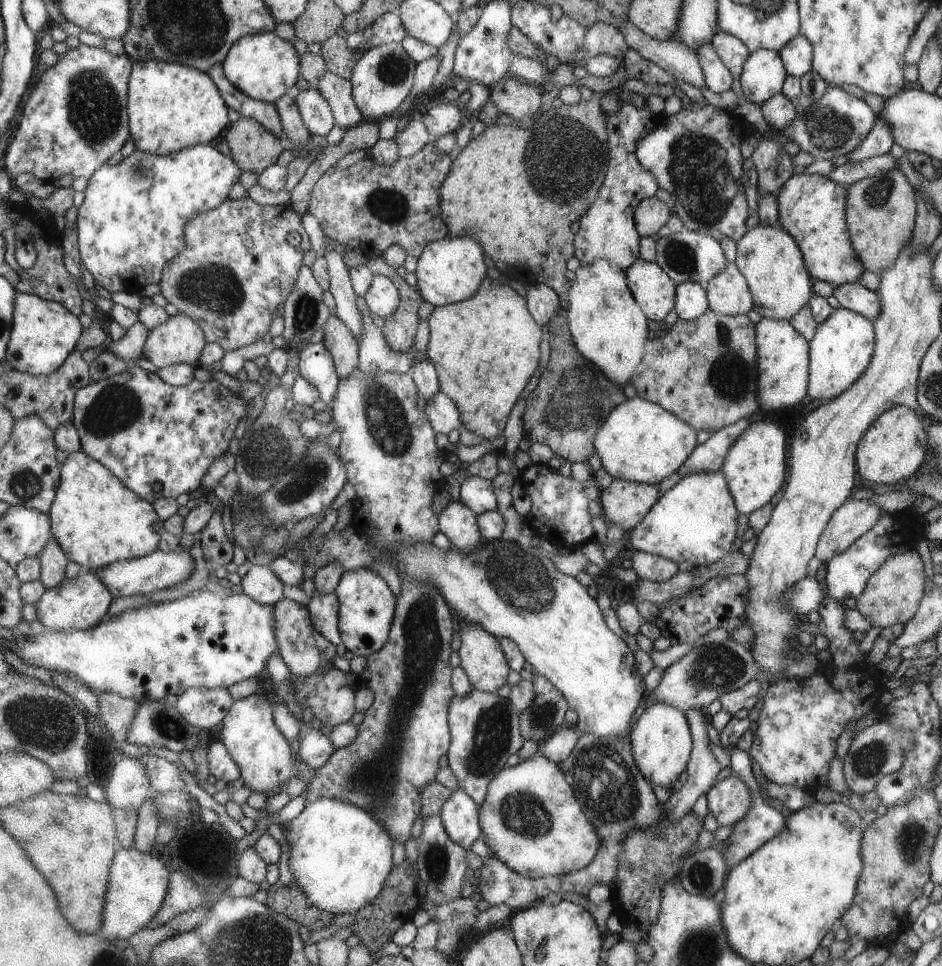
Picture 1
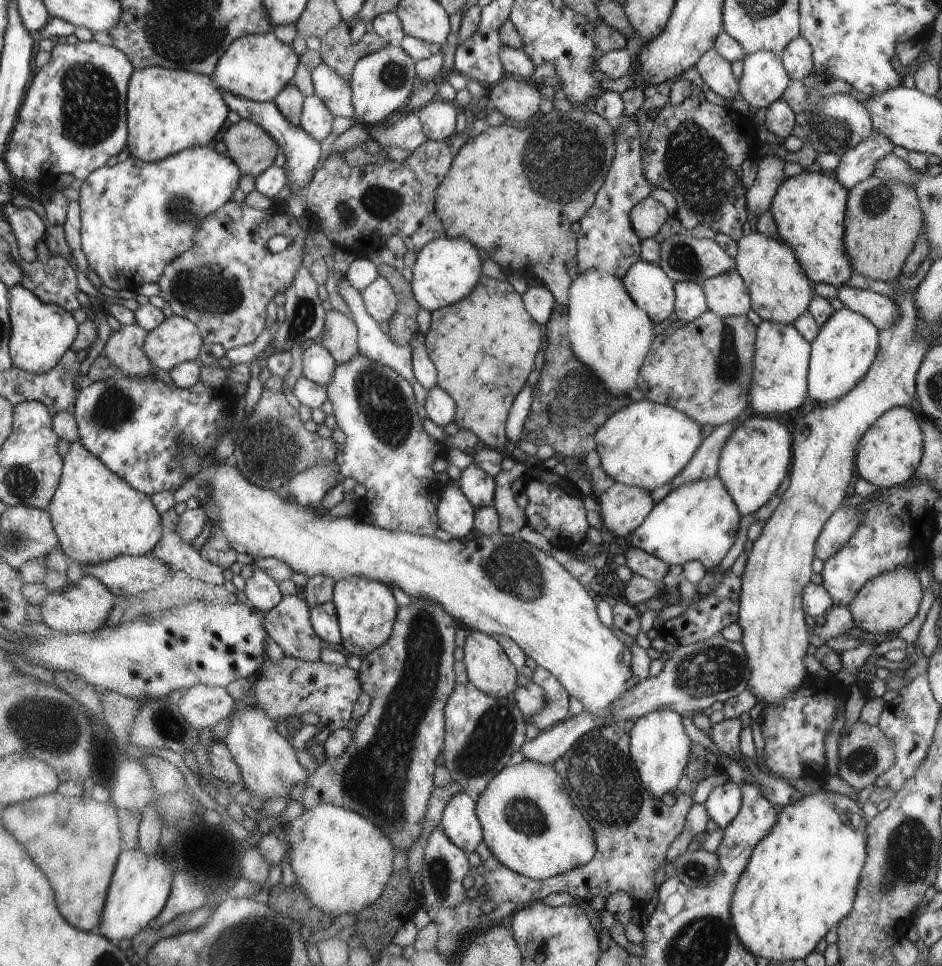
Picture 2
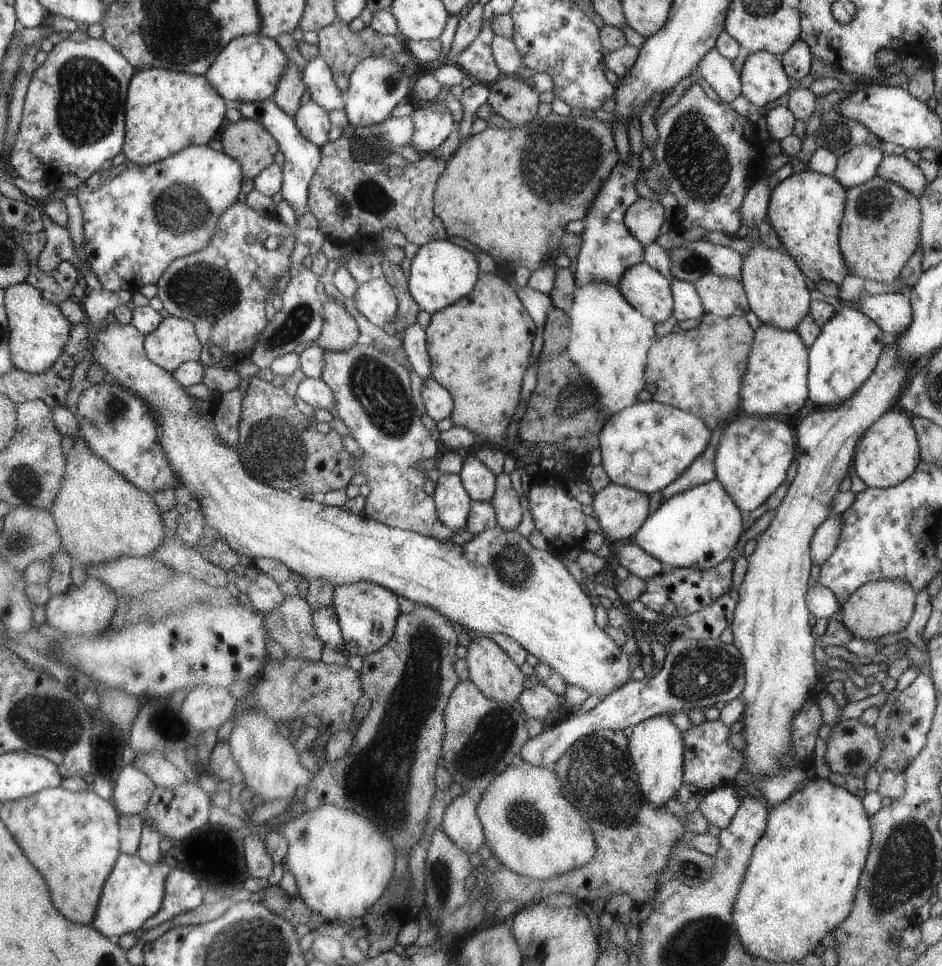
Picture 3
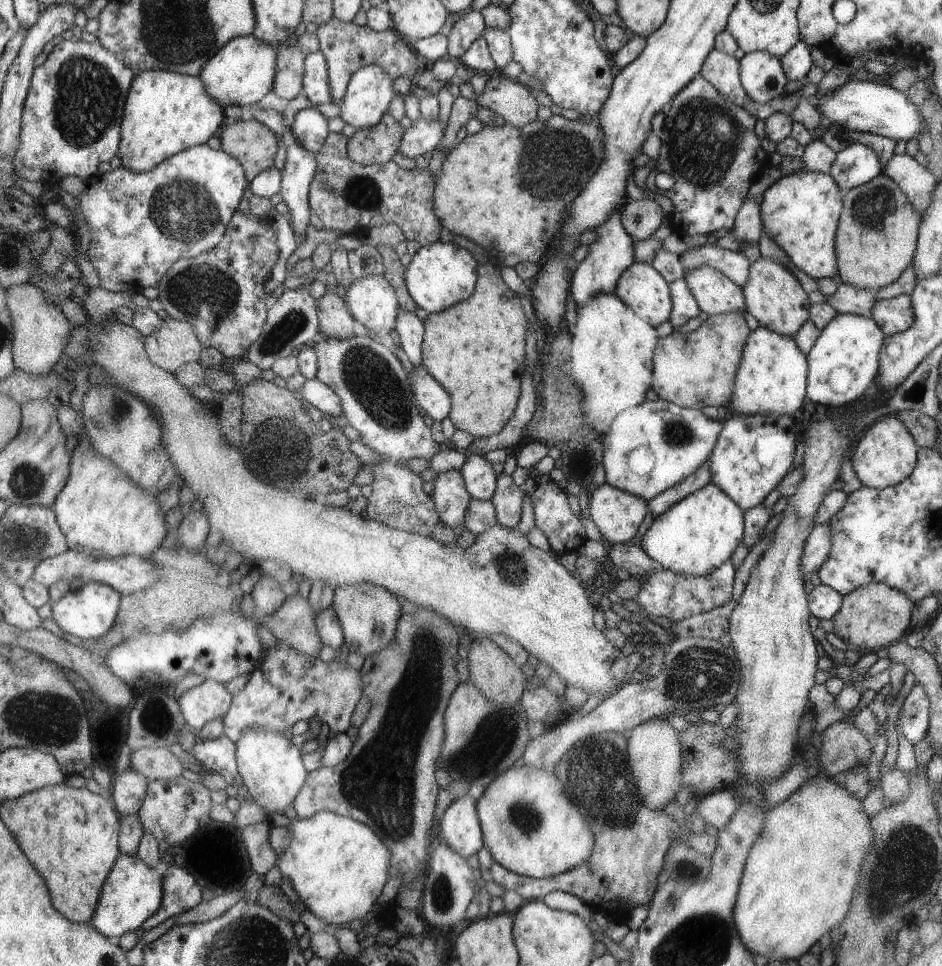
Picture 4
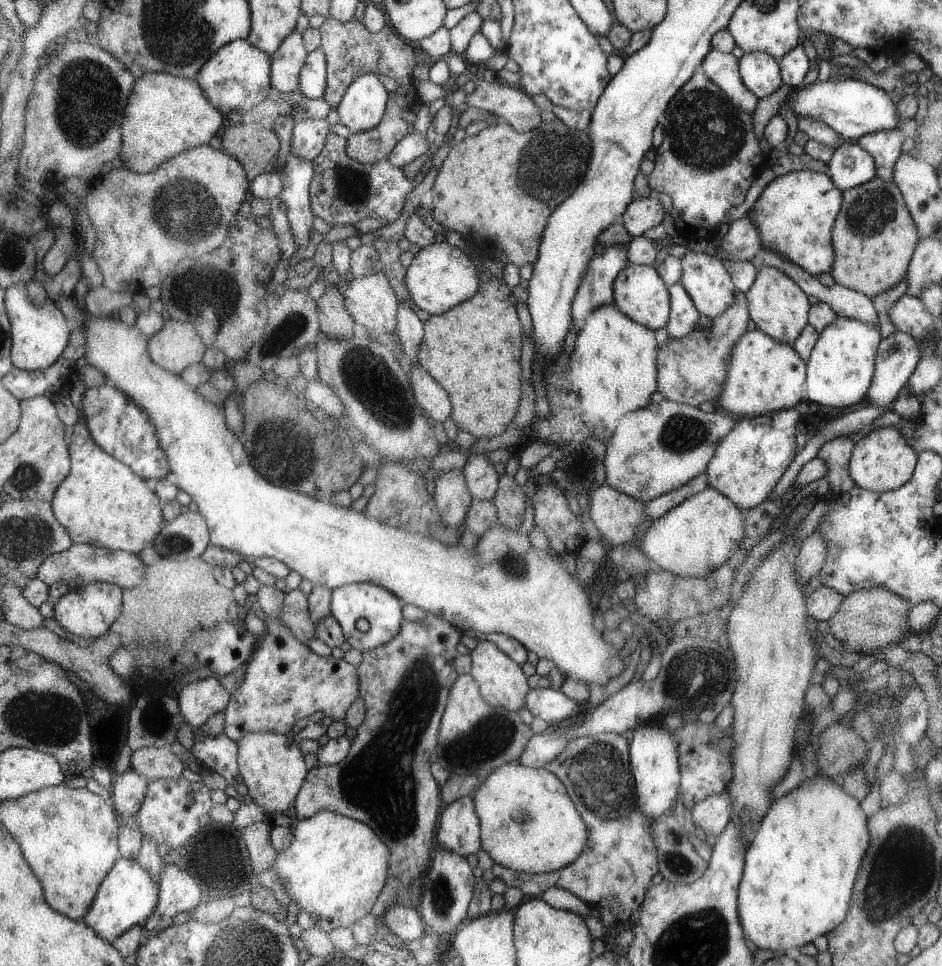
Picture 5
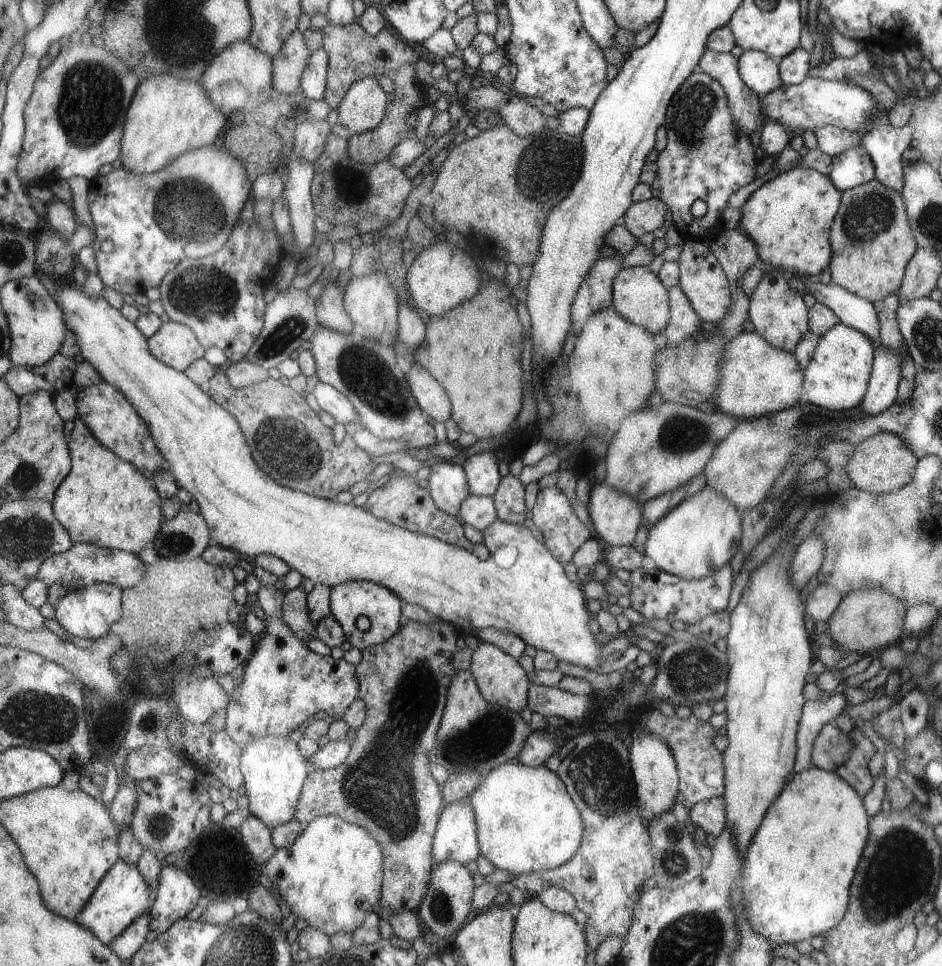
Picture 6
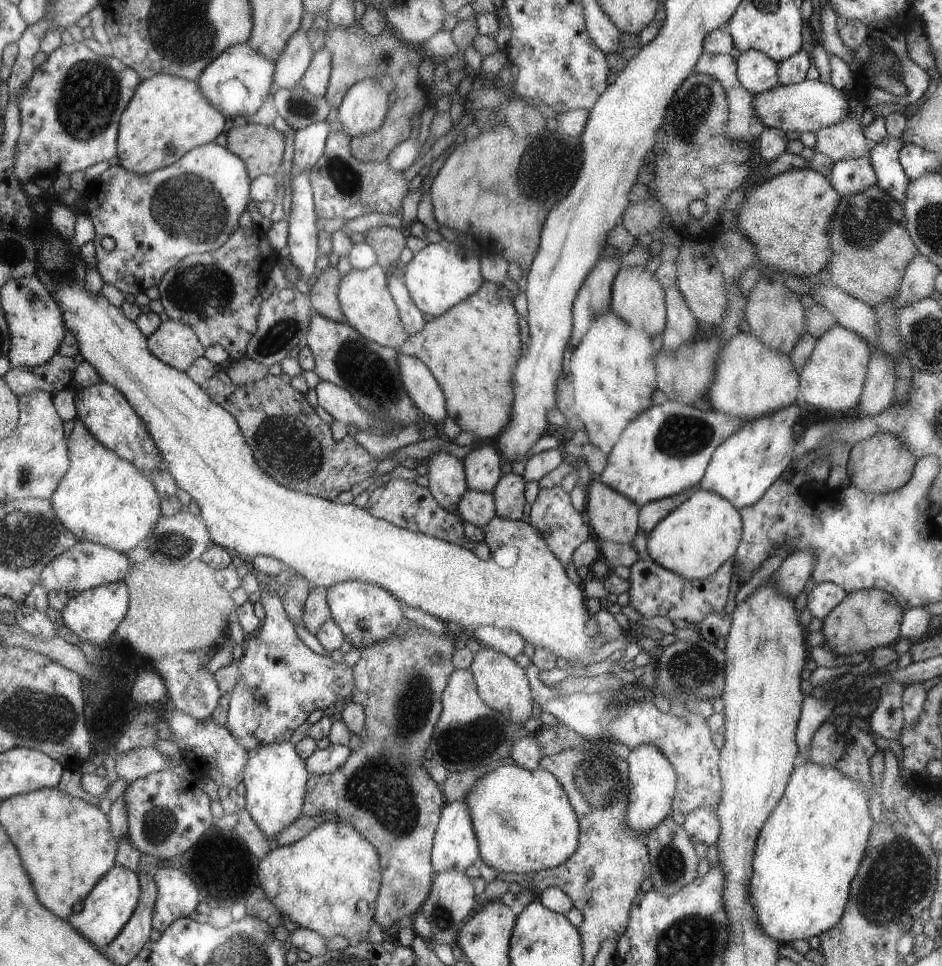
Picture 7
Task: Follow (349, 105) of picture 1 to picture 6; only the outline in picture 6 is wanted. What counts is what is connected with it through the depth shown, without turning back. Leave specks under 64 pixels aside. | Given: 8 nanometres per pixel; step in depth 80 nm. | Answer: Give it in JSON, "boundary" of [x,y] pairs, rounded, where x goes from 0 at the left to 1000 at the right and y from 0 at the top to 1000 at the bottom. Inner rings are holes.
{"boundary":[[[338,50],[326,59],[326,66],[318,79],[321,98],[332,104],[343,102],[346,93],[346,75],[349,72],[349,56]]]}

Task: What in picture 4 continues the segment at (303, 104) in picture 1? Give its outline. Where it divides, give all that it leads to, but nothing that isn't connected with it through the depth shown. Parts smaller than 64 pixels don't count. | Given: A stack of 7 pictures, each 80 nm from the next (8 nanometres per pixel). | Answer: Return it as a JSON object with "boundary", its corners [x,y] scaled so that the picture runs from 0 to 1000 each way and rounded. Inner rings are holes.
{"boundary":[[[332,111],[320,113],[312,121],[308,137],[313,147],[325,156],[337,159],[349,138],[348,124]]]}

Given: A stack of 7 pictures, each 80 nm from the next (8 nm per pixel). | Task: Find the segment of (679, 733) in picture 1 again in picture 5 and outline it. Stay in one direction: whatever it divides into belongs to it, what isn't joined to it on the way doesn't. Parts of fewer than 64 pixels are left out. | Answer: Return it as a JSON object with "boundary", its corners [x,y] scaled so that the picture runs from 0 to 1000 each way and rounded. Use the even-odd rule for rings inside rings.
{"boundary":[[[703,747],[703,753],[676,752],[669,766],[669,790],[673,798],[673,811],[676,817],[682,843],[689,848],[708,843],[710,834],[720,824],[721,796],[719,771],[711,762],[712,756]]]}

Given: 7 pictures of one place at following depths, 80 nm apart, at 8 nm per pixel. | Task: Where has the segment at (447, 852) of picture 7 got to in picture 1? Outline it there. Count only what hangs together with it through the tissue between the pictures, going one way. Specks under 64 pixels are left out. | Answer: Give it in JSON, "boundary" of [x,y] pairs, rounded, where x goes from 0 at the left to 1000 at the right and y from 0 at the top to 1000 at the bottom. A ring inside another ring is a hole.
{"boundary":[[[483,816],[465,844],[475,865],[493,879],[498,880],[498,876],[508,867],[512,859],[508,859],[507,833],[489,817]]]}

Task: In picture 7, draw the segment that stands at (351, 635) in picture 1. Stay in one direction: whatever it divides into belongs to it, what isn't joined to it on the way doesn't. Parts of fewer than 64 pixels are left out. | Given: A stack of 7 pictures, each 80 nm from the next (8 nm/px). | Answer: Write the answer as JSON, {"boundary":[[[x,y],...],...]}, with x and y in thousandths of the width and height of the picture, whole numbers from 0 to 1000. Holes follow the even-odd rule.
{"boundary":[[[374,600],[359,602],[346,610],[346,622],[350,630],[350,640],[363,651],[367,665],[380,672],[414,660],[423,649],[426,638],[428,638],[426,623],[424,623],[423,618],[418,618],[411,610],[403,607]],[[381,642],[390,644],[387,652],[379,649],[378,646]]]}

